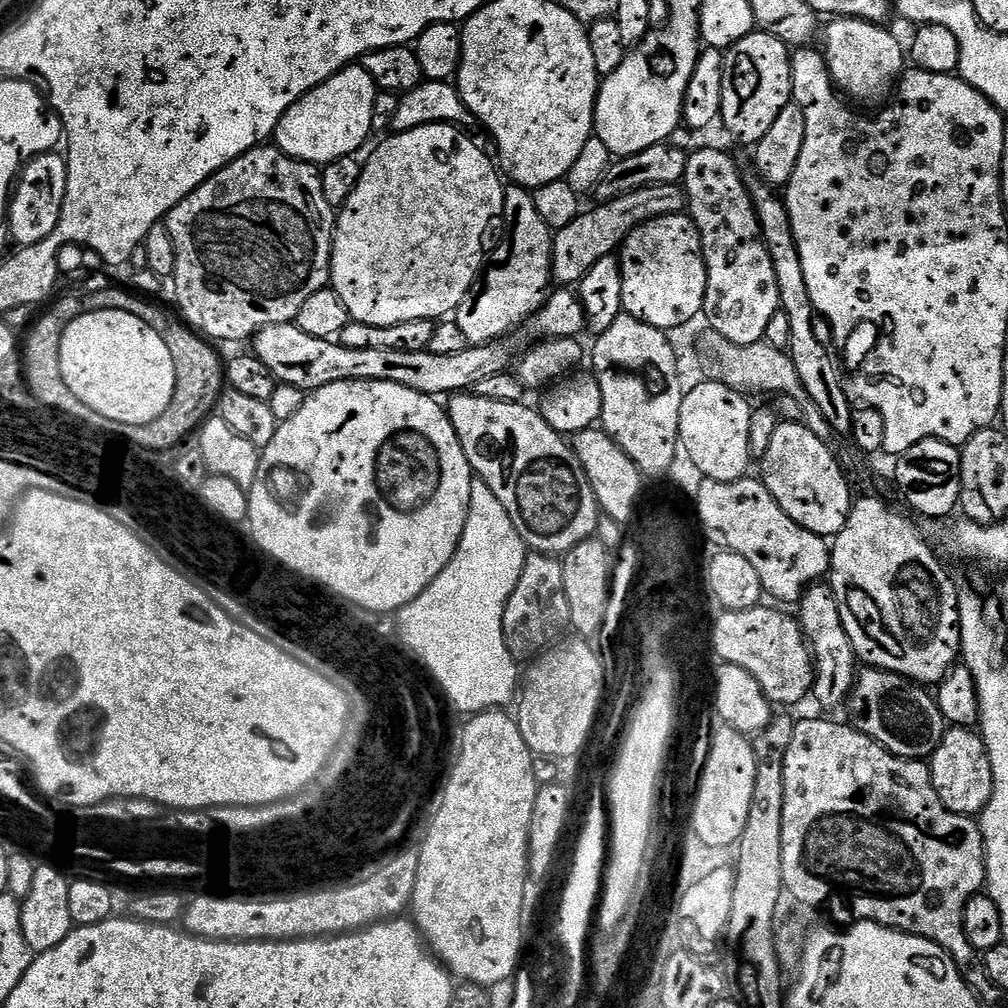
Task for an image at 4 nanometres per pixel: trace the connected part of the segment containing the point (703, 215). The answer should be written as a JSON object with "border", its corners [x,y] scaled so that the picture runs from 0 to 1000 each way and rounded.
{"border":[[[694,147],[684,154],[677,186],[683,194],[682,213],[690,221],[694,243],[698,249],[700,296],[696,313],[697,316],[702,316],[701,324],[707,325],[733,343],[757,338],[760,323],[764,323],[764,315],[768,315],[768,312],[774,309],[772,275],[768,272],[768,260],[764,258],[764,248],[760,248],[758,233],[754,231],[752,212],[739,176],[734,176],[733,165],[716,148]]]}

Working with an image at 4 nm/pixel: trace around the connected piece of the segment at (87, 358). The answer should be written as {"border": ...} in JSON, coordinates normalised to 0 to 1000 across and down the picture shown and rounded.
{"border":[[[121,308],[87,309],[59,330],[62,375],[77,399],[89,403],[108,419],[141,423],[153,419],[173,395],[175,372],[169,343],[132,310]]]}

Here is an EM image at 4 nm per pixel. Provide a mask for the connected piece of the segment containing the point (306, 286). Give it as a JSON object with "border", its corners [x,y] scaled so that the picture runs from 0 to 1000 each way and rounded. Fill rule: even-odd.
{"border":[[[273,145],[249,147],[247,151],[213,171],[204,181],[200,181],[200,185],[196,185],[181,200],[177,200],[177,204],[173,204],[173,208],[165,215],[169,236],[173,236],[175,249],[173,281],[175,281],[175,298],[179,301],[178,313],[193,328],[210,339],[242,336],[245,338],[269,321],[291,320],[296,308],[300,308],[304,296],[308,296],[308,292],[315,292],[315,288],[326,285],[329,276],[329,241],[333,230],[333,216],[334,211],[327,204],[327,200],[323,200],[323,192],[319,192],[319,177],[314,164],[285,155]]]}

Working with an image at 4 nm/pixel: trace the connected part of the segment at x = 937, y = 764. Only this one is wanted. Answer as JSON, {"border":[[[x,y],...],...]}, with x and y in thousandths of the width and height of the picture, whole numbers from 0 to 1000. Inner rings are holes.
{"border":[[[941,721],[934,738],[924,748],[923,761],[925,779],[927,784],[931,784],[931,792],[935,792],[935,800],[938,800],[938,804],[946,808],[971,811],[982,796],[986,784],[986,764],[982,760],[982,748],[971,725]]]}

